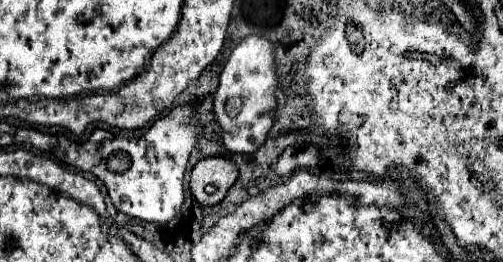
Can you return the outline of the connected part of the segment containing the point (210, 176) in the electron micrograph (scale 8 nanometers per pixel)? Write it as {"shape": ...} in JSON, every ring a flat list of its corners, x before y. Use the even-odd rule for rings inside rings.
{"shape":[[215,156,215,158,199,160,191,172,191,192,199,204,213,206,225,198,227,190,233,186,237,176,239,176,239,170,237,170,235,162,229,158],[209,184,217,186,217,192,207,194,205,188]]}

